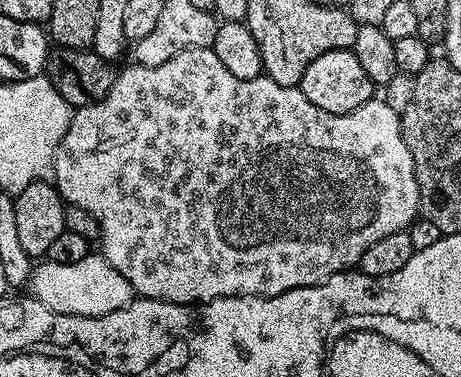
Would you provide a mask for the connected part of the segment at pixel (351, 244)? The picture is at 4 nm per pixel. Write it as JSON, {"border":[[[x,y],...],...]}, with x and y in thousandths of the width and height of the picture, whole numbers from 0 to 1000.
{"border":[[[419,127],[401,138],[384,138],[384,149],[375,149],[375,159],[358,159],[358,170],[341,170],[338,175],[282,172],[252,194],[245,233],[236,233],[236,244],[219,268],[191,281],[174,281],[156,300],[150,340],[119,406],[115,491],[128,507],[139,538],[167,552],[184,552],[184,562],[193,562],[202,573],[202,584],[215,589],[213,639],[223,642],[223,655],[219,655],[223,684],[236,690],[236,700],[245,700],[245,711],[254,711],[254,721],[262,721],[262,732],[271,732],[271,743],[280,743],[289,753],[299,788],[338,790],[351,801],[382,801],[401,812],[460,801],[466,790],[512,790],[525,780],[560,780],[564,790],[590,790],[610,775],[627,775],[636,764],[688,759],[692,751],[705,748],[714,732],[742,727],[777,708],[783,679],[792,679],[792,658],[818,647],[818,637],[829,637],[833,626],[852,626],[852,615],[883,610],[892,592],[911,576],[909,501],[905,499],[905,467],[896,446],[896,414],[874,369],[861,297],[852,297],[852,286],[837,265],[807,265],[783,276],[783,286],[746,302],[705,297],[696,286],[688,286],[688,276],[670,276],[670,265],[662,265],[662,255],[649,241],[646,228],[612,228],[577,202],[564,202],[549,212],[514,212],[514,202],[505,202],[505,191],[497,191],[497,180],[488,180],[488,170],[479,170],[479,159],[471,159],[464,130]]]}

